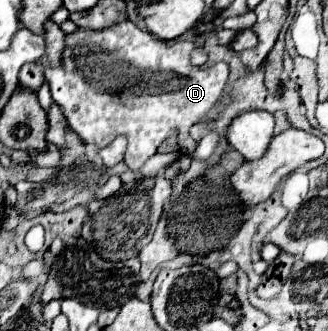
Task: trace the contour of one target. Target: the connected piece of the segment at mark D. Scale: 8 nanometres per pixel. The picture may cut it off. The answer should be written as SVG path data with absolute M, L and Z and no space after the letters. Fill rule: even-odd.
M129 20L99 32L77 30L67 34L65 42L63 66L47 68L45 80L53 100L63 108L71 130L83 144L101 150L117 136L125 136L125 164L131 170L141 168L171 134L177 134L179 150L191 154L189 128L205 120L223 98L229 78L227 62L195 66L191 62L191 52L199 48L197 44L179 40L173 46L165 46ZM81 66L89 70L81 70ZM109 66L111 70L105 70L101 76L97 74L97 68Z

